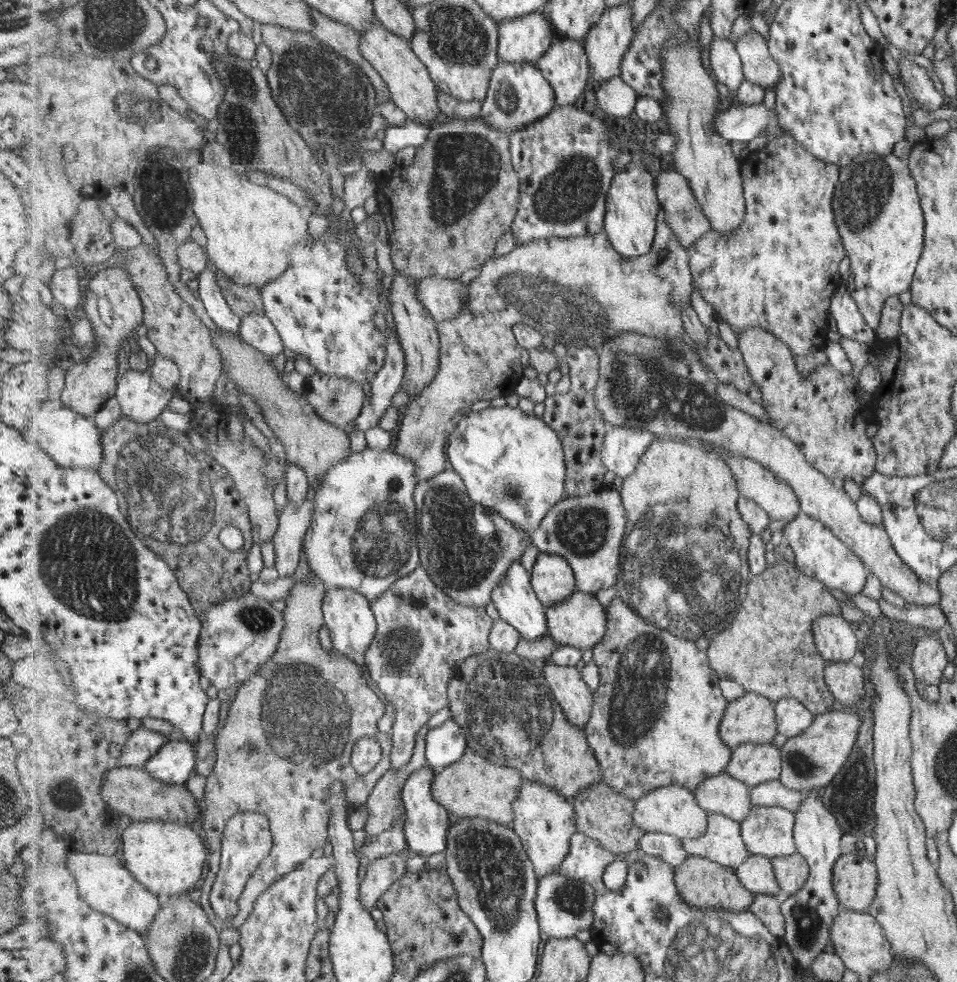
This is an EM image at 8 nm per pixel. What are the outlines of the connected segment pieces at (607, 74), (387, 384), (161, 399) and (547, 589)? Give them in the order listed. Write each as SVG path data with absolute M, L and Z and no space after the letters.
M627 2L617 7L608 7L600 23L593 25L585 41L586 53L589 55L592 77L599 84L621 75L621 63L625 53L636 37L636 27L633 26L633 4Z
M396 328L386 331L388 339L388 353L385 365L372 380L371 396L360 417L355 420L355 429L363 432L380 426L381 418L384 418L385 412L392 407L392 398L405 379L405 370L407 361L405 360L405 351L403 351L400 337Z
M149 369L141 370L127 370L127 372L120 378L117 389L116 400L122 407L122 412L125 417L130 417L133 421L145 422L155 421L164 411L168 409L168 405L175 396L175 391L163 388L151 376Z
M539 553L532 569L532 585L545 608L567 601L577 591L573 567L555 553Z

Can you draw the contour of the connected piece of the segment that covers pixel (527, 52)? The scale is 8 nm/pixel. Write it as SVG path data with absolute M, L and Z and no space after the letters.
M543 9L500 23L500 59L516 64L537 64L558 38Z

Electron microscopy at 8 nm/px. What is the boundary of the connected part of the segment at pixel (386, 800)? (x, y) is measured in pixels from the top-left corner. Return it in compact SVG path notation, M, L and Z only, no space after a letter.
M428 725L420 730L416 738L413 757L406 766L400 770L391 769L380 782L377 782L378 786L373 790L372 798L368 802L370 818L365 828L366 841L387 830L392 830L396 821L401 823L402 817L406 817L406 810L402 810L402 793L411 774L424 768L428 763L426 740L429 731Z

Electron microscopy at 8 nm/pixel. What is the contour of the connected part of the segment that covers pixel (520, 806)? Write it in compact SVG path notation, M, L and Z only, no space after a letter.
M526 780L520 797L513 804L516 811L514 830L523 839L536 873L540 876L559 873L561 864L568 857L573 835L580 832L572 800L543 783Z

